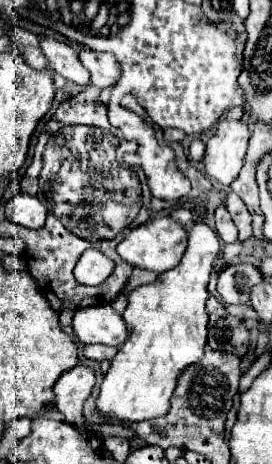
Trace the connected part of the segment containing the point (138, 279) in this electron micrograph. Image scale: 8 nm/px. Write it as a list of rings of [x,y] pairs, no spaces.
[[[134,269],[134,271],[132,271],[132,275],[130,275],[130,279],[128,279],[128,283],[126,283],[126,287],[122,289],[122,293],[124,293],[124,295],[128,295],[132,289],[136,289],[136,287],[140,287],[140,285],[146,285],[146,283],[152,283],[154,279],[156,279],[156,275],[154,275],[154,273]]]

